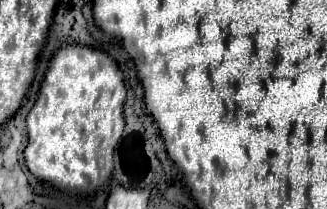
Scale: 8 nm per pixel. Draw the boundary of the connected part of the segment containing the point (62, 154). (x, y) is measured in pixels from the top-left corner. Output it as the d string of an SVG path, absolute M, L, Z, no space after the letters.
M65 45L55 51L47 65L47 73L39 85L37 101L27 115L29 143L25 147L27 169L43 181L49 181L57 189L75 193L95 193L113 173L113 151L121 139L125 119L125 83L123 73L115 61L107 61L103 53L83 45Z

